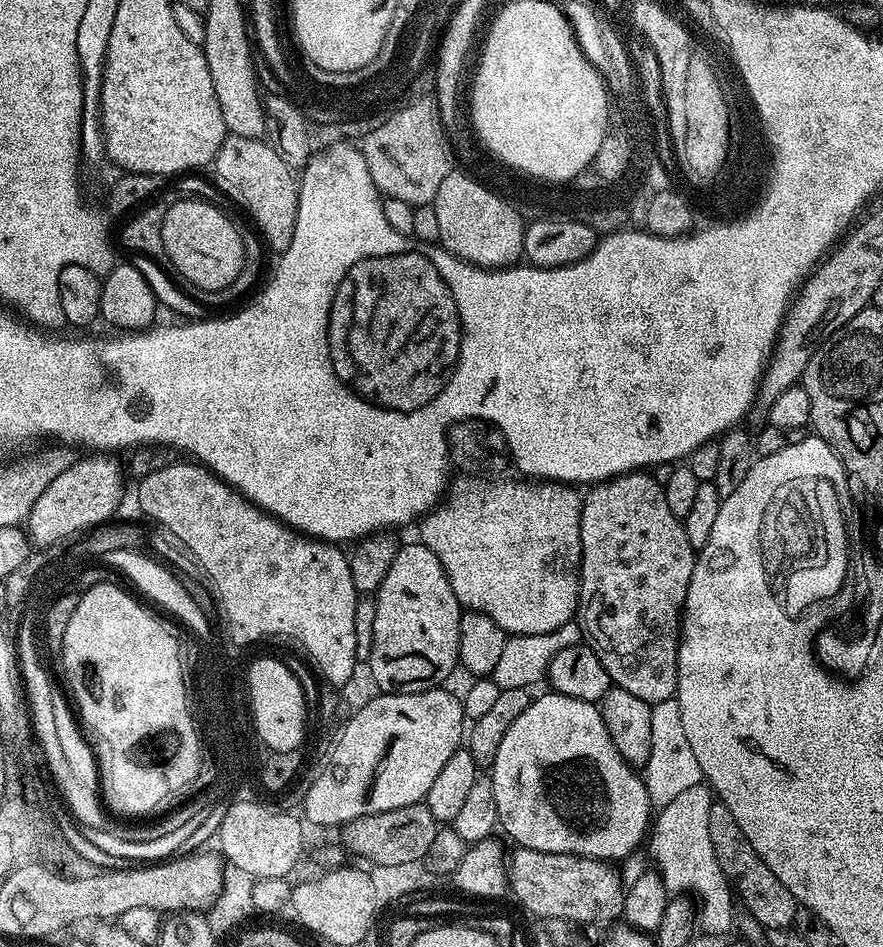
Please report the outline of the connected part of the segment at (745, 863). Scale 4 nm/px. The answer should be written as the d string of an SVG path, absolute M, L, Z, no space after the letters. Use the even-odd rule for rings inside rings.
M719 802L713 803L710 810L709 838L713 842L718 866L724 871L739 903L741 905L744 903L743 911L756 919L764 930L791 929L798 907L796 899L790 894L790 890L786 890L786 886L782 886L782 882L778 882L778 878L774 878L770 866L766 866L762 858L758 858L754 846L746 842L746 834L742 834L742 826L734 822L734 814L730 814L728 807Z

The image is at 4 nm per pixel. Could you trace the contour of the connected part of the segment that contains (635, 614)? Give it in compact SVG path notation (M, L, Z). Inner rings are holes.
M647 471L615 476L613 480L589 487L587 492L580 505L579 611L582 616L584 612L583 631L615 687L630 690L630 694L650 705L671 700L678 682L680 626L686 590L690 586L690 574L694 574L697 553L690 546L690 538L686 538L683 519L666 506L663 487Z

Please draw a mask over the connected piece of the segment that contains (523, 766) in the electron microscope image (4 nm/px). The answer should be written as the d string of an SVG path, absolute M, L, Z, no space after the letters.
M545 692L545 696L537 695L514 726L506 730L506 738L502 738L492 763L490 779L500 815L499 827L502 832L504 828L513 845L522 848L623 862L641 847L644 831L649 831L654 816L643 775L618 754L618 746L614 746L596 704L563 696L561 692Z

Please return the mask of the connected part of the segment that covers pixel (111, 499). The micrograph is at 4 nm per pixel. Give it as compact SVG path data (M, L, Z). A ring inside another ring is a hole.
M108 454L85 456L88 456L85 460L77 459L69 468L62 470L62 474L58 474L58 478L54 478L54 482L42 490L38 502L34 502L26 521L26 531L29 541L37 549L63 545L69 538L109 523L115 517L112 515L120 504L120 495L126 485L121 465L116 465L112 461L115 459Z

